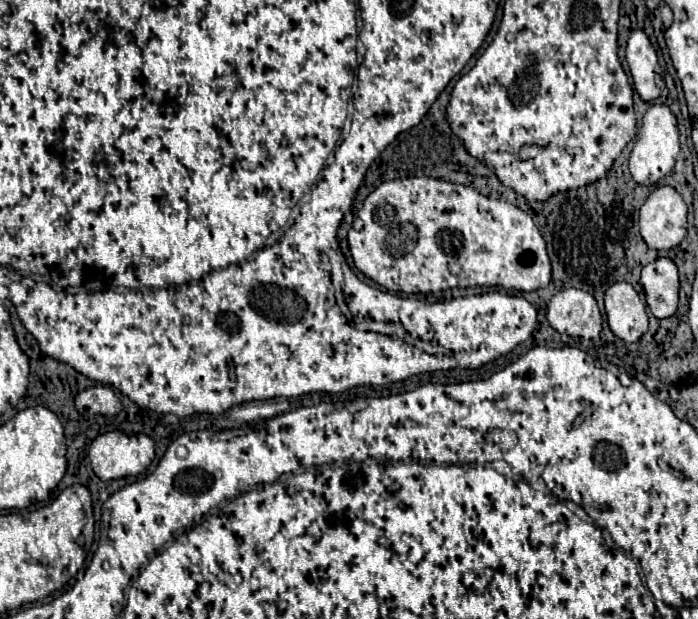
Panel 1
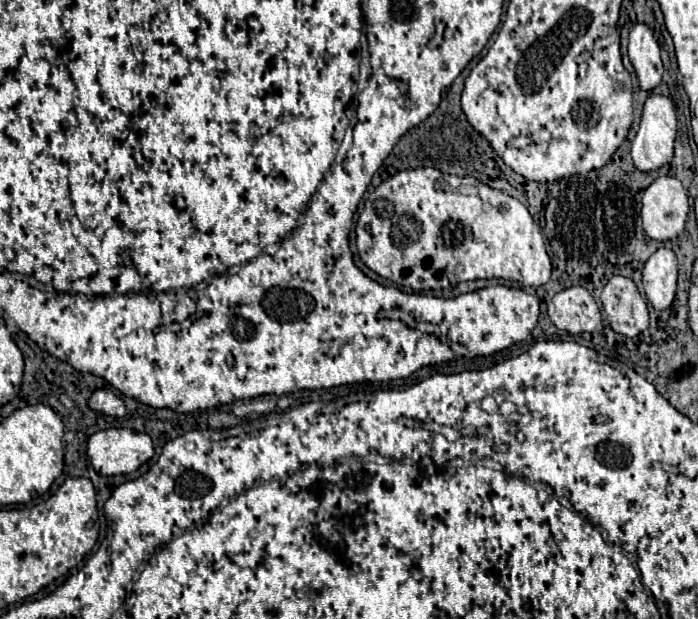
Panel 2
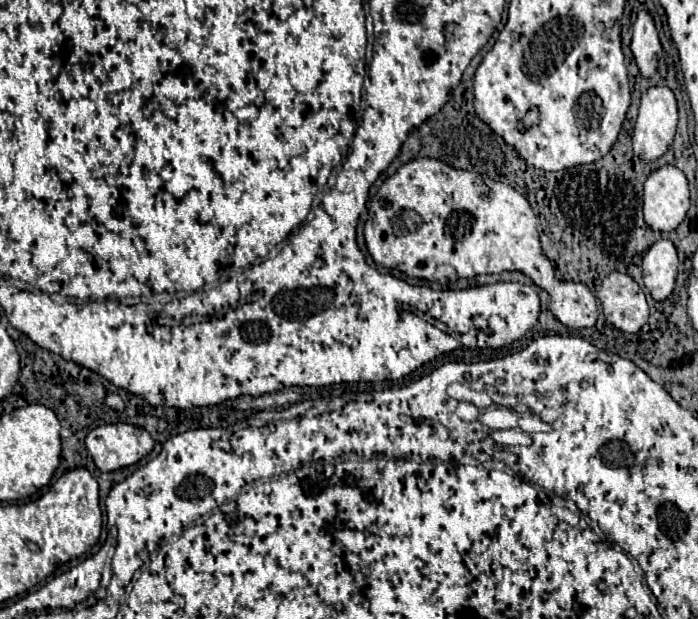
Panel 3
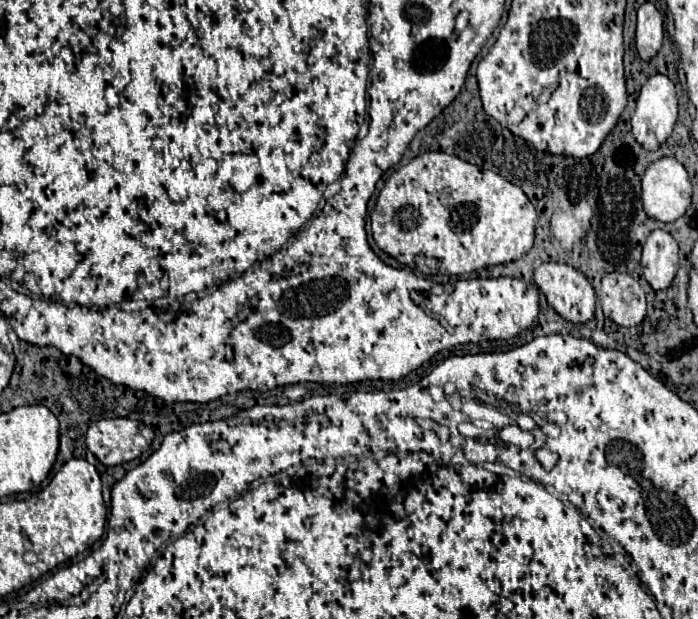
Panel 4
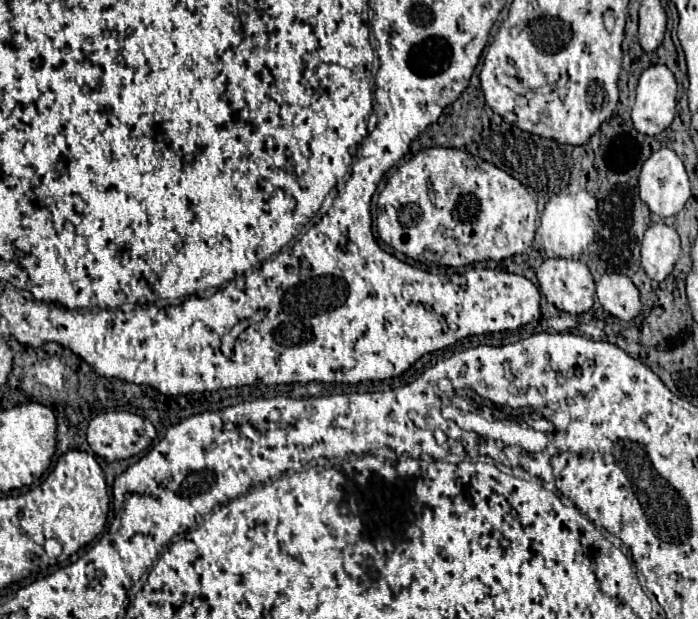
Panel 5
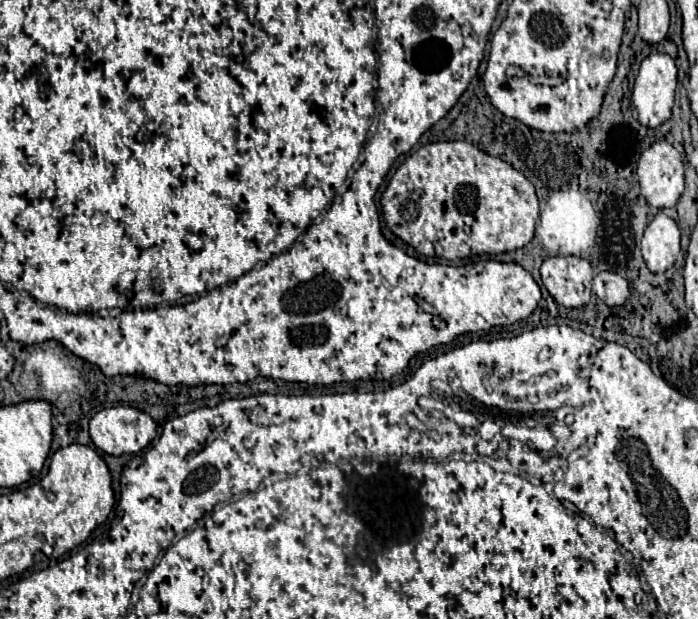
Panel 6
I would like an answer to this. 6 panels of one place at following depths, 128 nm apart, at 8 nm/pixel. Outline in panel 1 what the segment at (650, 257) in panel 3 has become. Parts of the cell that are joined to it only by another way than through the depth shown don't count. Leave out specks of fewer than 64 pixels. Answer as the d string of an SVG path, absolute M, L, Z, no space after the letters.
M656 258L642 268L640 284L646 294L646 304L656 318L668 318L678 306L678 268L670 258Z

